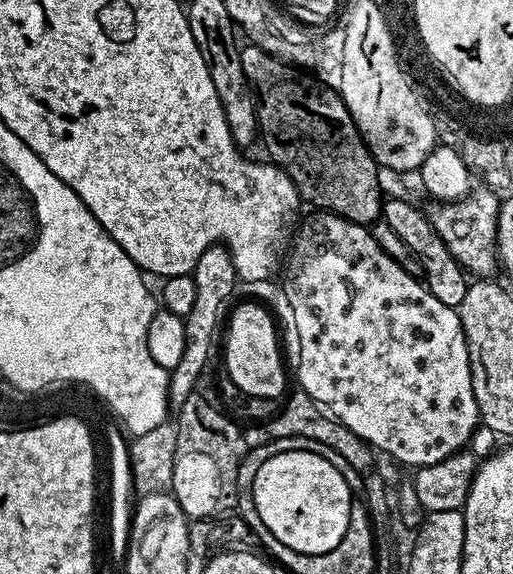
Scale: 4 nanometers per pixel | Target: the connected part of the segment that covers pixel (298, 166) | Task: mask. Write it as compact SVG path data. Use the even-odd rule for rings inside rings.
M253 45L242 47L242 64L258 97L258 126L261 142L266 142L266 151L271 155L267 156L288 173L299 196L303 200L311 199L318 206L315 208L340 215L351 223L373 224L381 216L384 202L384 194L378 188L380 167L363 142L339 92L334 89L329 91L310 79L301 79L298 76L301 74L291 64L275 59L273 55L264 53L264 49Z

